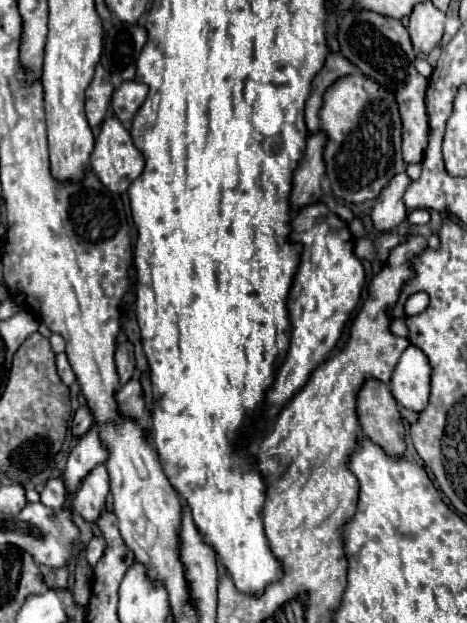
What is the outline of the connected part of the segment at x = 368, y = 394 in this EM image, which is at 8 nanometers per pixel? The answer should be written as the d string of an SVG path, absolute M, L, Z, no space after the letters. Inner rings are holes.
M367 380L359 390L361 434L385 450L391 458L405 456L405 426L397 410L397 400L379 380Z

